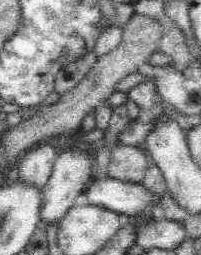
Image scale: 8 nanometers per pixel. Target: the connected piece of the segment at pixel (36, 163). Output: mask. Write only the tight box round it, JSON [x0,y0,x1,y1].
[17,142,58,186]

